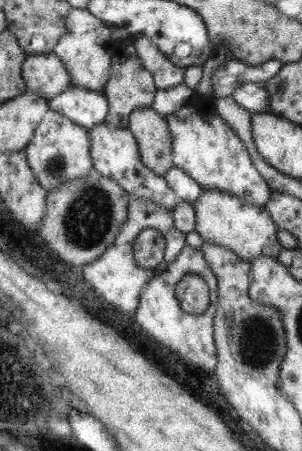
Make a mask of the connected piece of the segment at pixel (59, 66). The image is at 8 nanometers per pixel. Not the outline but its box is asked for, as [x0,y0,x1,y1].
[22,52,71,103]

